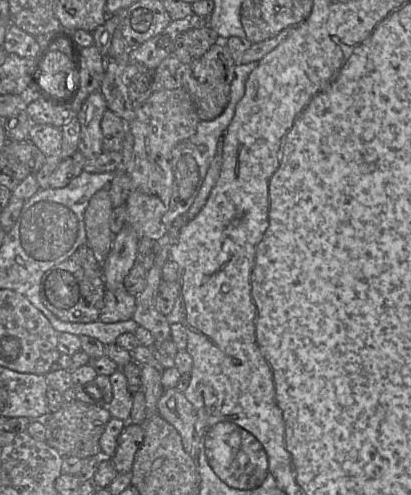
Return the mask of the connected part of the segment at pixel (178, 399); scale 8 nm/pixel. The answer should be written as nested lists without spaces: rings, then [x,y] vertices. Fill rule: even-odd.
[[[176,387],[166,389],[158,401],[158,414],[179,432],[184,450],[196,462],[196,411]]]

